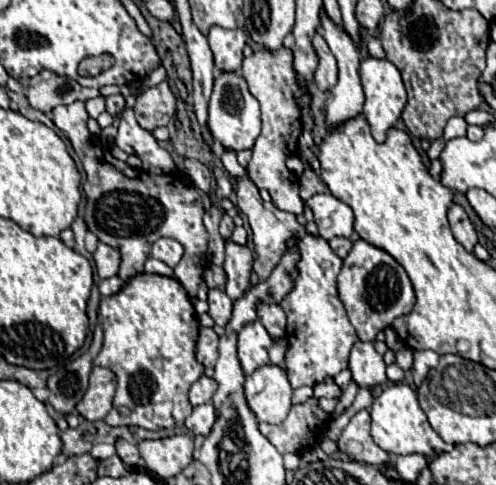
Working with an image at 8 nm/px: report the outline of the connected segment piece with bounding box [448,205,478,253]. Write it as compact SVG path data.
M452 205L450 211L448 211L448 221L450 221L450 229L452 229L456 241L458 241L468 253L472 253L472 251L474 251L474 245L478 243L478 237L476 237L474 225L470 223L466 211L464 211L460 205Z

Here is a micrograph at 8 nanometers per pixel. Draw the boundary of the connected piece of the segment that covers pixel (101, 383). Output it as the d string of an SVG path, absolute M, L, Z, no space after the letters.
M92 367L90 385L88 385L82 401L76 405L76 411L88 421L104 419L112 409L114 391L116 391L114 373L106 367Z

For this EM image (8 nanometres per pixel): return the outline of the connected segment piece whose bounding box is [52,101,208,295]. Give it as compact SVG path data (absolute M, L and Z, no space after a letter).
M82 101L56 107L52 111L52 121L72 141L74 151L82 159L86 171L84 221L88 229L98 237L98 241L118 249L122 257L118 277L122 281L128 281L134 275L142 273L150 245L160 237L172 237L184 247L184 255L174 268L174 277L184 285L188 295L196 295L198 283L202 281L206 269L206 261L202 259L208 251L208 231L202 223L204 207L196 187L190 187L176 173L148 175L146 171L132 169L124 161L114 159L108 147L102 147L90 137L90 131L86 127L88 113Z

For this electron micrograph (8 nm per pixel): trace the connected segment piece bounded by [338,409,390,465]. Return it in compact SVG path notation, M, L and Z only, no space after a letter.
M366 409L358 411L344 427L338 447L342 453L348 453L350 459L370 465L382 465L390 459L388 453L382 451L370 437L370 413Z

